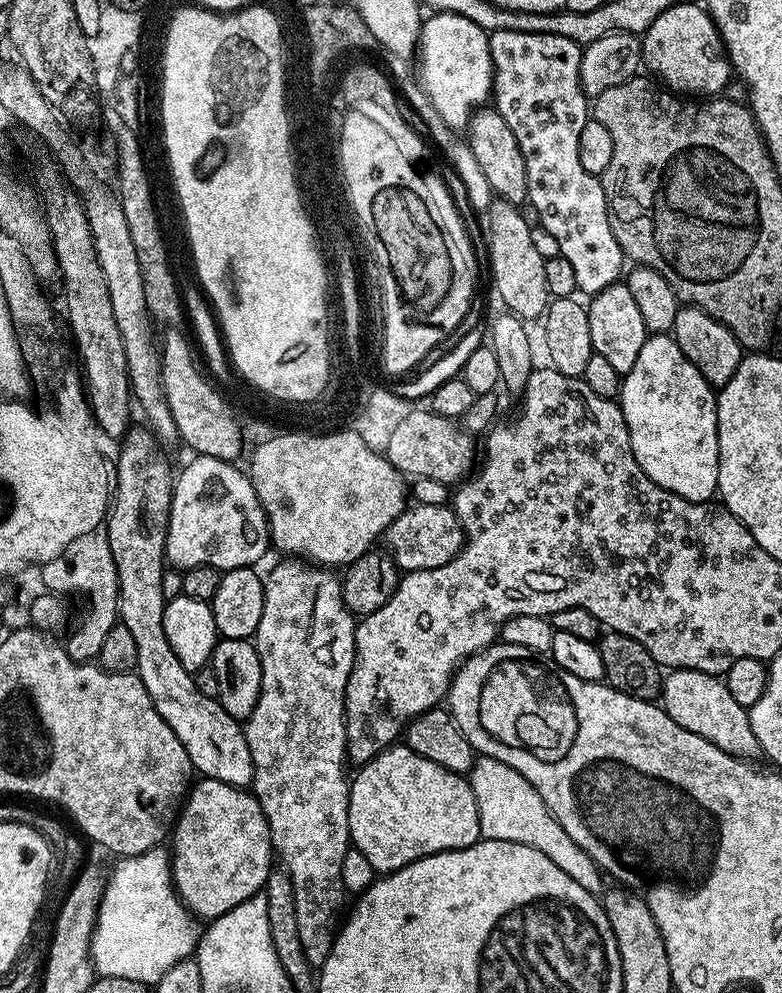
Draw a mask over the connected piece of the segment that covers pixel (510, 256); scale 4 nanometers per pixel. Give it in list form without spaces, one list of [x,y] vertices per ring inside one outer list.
[[[499,198],[486,211],[488,217],[488,260],[492,263],[491,287],[496,288],[507,311],[519,316],[524,322],[539,321],[548,311],[548,287],[546,286],[545,253],[540,253],[532,228],[521,209]]]

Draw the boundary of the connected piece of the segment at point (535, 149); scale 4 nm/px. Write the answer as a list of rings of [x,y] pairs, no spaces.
[[[498,30],[493,32],[488,37],[488,45],[492,55],[492,96],[494,97],[494,107],[497,112],[502,114],[506,126],[510,126],[510,130],[514,130],[514,138],[518,138],[518,146],[522,150],[522,158],[526,166],[526,178],[528,179],[527,203],[529,205],[532,204],[533,210],[540,215],[541,226],[552,235],[553,242],[560,247],[557,248],[559,255],[564,256],[566,262],[570,262],[570,266],[574,266],[574,278],[576,279],[577,289],[581,293],[583,291],[588,292],[587,294],[601,292],[603,288],[608,288],[621,279],[622,273],[625,271],[626,257],[624,251],[618,246],[618,242],[614,238],[614,230],[610,226],[608,203],[606,202],[606,194],[600,185],[600,177],[586,174],[586,170],[582,167],[582,162],[578,159],[578,134],[582,134],[582,126],[586,126],[586,122],[590,119],[590,100],[589,97],[585,96],[580,85],[581,45],[576,44],[570,38],[562,38],[562,34],[534,34],[533,32],[519,32],[518,30]]]

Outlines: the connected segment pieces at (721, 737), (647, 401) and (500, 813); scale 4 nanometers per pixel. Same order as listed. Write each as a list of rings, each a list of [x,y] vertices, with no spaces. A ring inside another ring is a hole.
[[[673,668],[661,679],[658,700],[682,730],[690,730],[690,734],[698,734],[706,738],[706,742],[714,742],[714,746],[726,750],[726,754],[752,762],[762,752],[762,745],[758,738],[754,738],[754,726],[750,726],[748,709],[738,706],[720,676],[711,676],[702,670]]]
[[[652,334],[644,341],[642,350],[638,350],[638,358],[634,358],[634,366],[629,372],[623,373],[622,379],[618,384],[618,403],[624,421],[628,427],[630,434],[630,442],[634,450],[634,458],[638,462],[638,466],[642,466],[642,470],[654,482],[658,482],[658,486],[662,486],[666,490],[670,490],[674,494],[678,494],[687,500],[693,500],[695,504],[703,504],[711,501],[717,495],[716,487],[718,486],[718,438],[716,437],[716,396],[714,388],[707,384],[705,373],[699,372],[693,364],[682,354],[682,350],[676,345],[675,340],[668,334]]]
[[[480,756],[472,765],[470,783],[478,806],[480,835],[483,839],[534,846],[534,850],[542,850],[542,854],[546,854],[546,858],[550,858],[558,870],[570,874],[570,878],[574,878],[582,890],[593,894],[605,891],[605,877],[600,867],[593,862],[590,854],[586,854],[586,850],[582,850],[582,846],[578,846],[578,842],[574,842],[574,838],[570,838],[570,834],[566,834],[566,830],[562,830],[554,814],[550,814],[546,802],[542,802],[538,790],[534,790],[534,786],[530,786],[530,782],[526,782],[518,770],[506,766],[506,762]]]

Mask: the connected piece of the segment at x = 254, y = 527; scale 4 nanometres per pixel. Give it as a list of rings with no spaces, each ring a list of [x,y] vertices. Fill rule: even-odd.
[[[199,454],[193,455],[191,457],[193,460],[189,462],[188,465],[185,466],[184,469],[179,469],[178,475],[175,477],[174,483],[172,485],[172,509],[170,510],[170,527],[168,529],[168,537],[166,538],[166,546],[164,547],[164,555],[166,557],[167,563],[171,565],[173,569],[176,570],[187,570],[190,568],[197,568],[198,566],[211,566],[211,568],[219,568],[221,570],[227,570],[230,568],[247,568],[249,566],[259,565],[259,560],[263,558],[267,552],[270,552],[270,537],[268,535],[268,515],[264,513],[264,507],[262,506],[262,502],[258,498],[258,494],[254,490],[254,486],[252,485],[252,477],[249,475],[247,471],[239,472],[235,467],[237,466],[235,463],[229,462],[227,460],[219,460],[218,458],[214,458],[213,456],[202,456]]]

